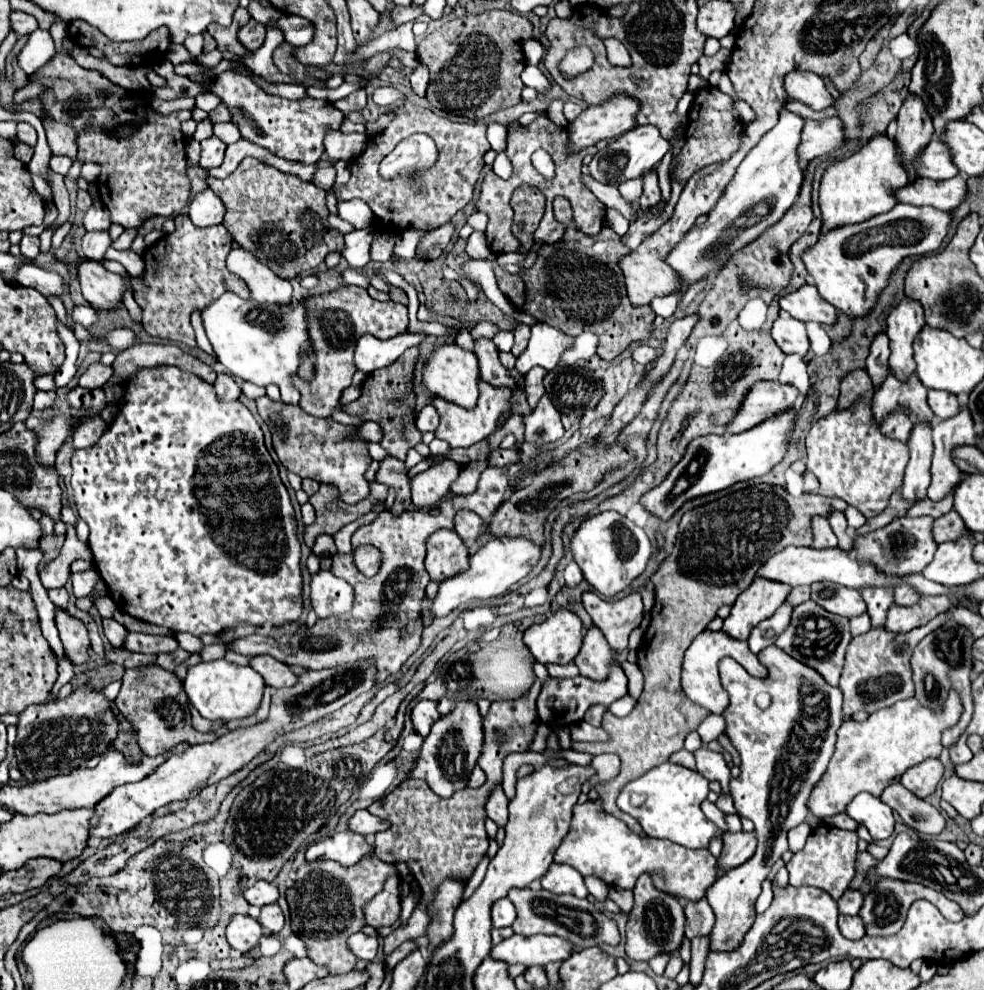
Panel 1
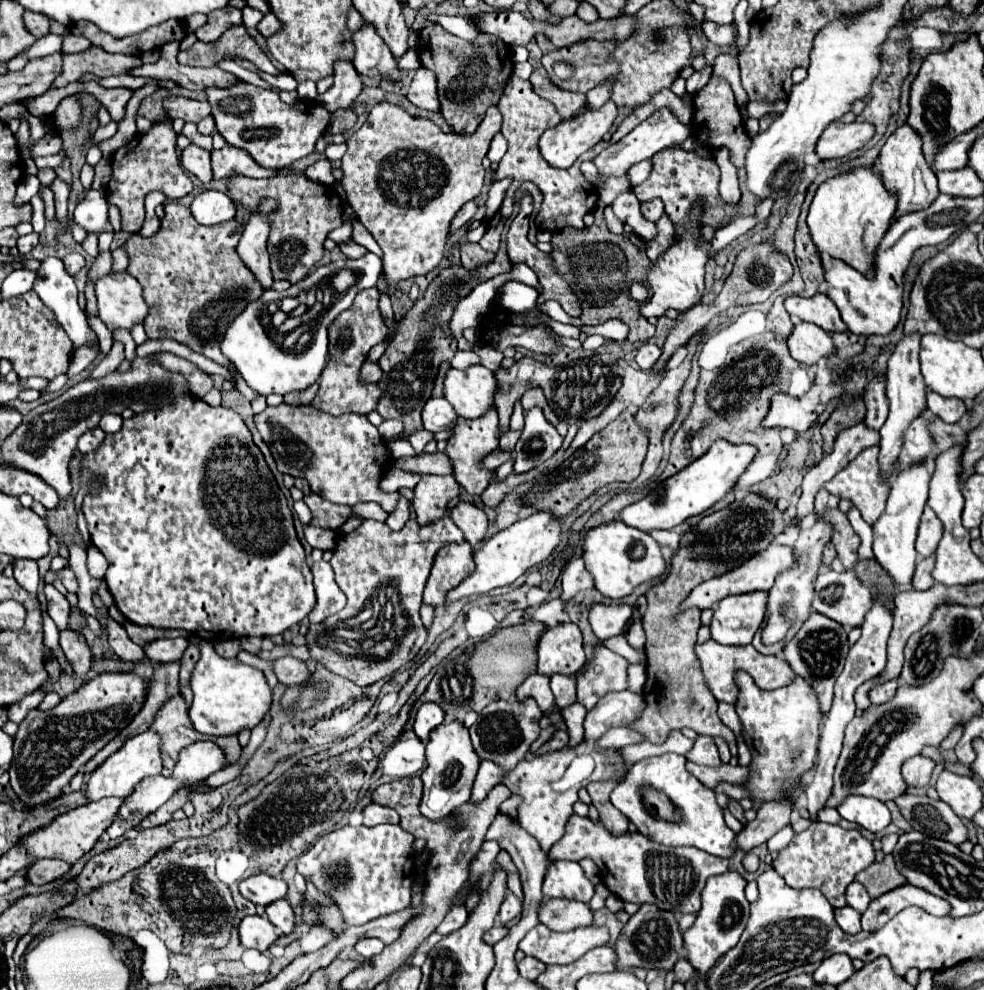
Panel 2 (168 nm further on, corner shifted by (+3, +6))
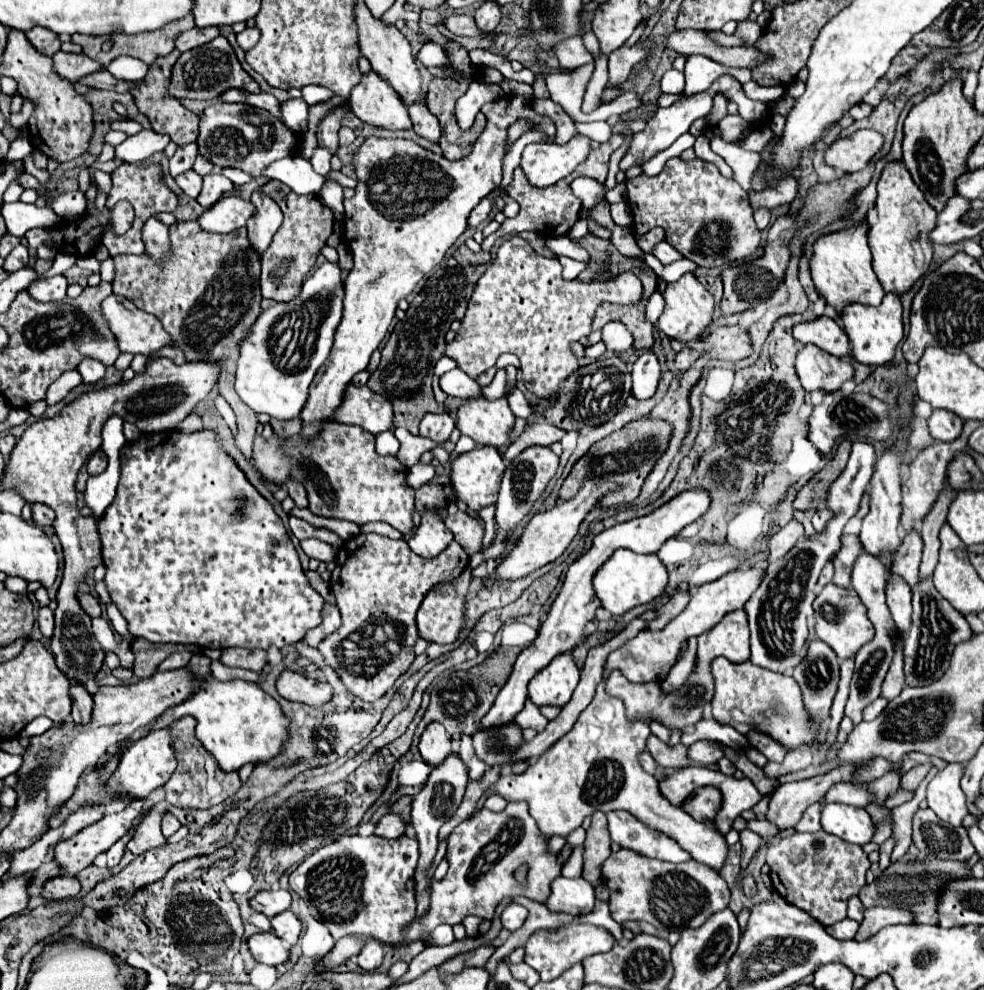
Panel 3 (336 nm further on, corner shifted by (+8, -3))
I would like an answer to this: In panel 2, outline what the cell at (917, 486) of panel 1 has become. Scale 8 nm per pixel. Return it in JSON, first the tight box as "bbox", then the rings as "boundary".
{"bbox":[872,463,930,593],"boundary":[[[926,463],[912,465],[910,469],[900,471],[894,477],[894,481],[890,481],[890,497],[888,497],[886,511],[872,525],[874,557],[886,569],[888,577],[894,581],[898,593],[906,591],[910,587],[910,581],[914,575],[914,565],[916,565],[916,555],[918,555],[914,551],[914,541],[916,541],[920,515],[922,515],[922,511],[926,507],[926,499],[928,499],[928,483],[930,483],[930,467]]]}

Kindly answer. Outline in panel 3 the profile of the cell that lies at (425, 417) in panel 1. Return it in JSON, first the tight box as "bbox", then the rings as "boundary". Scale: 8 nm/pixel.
{"bbox":[419,412,453,444],"boundary":[[[447,412],[441,414],[425,414],[421,424],[419,424],[419,436],[429,438],[437,444],[443,444],[449,440],[453,432],[453,418]]]}

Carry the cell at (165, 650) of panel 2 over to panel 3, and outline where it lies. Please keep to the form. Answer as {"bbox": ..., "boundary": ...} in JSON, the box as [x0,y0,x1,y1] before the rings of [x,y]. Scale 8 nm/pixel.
{"bbox":[157,652,193,672],"boundary":[[[177,652],[177,654],[171,654],[169,658],[165,658],[165,660],[163,660],[163,662],[157,666],[157,672],[167,672],[167,670],[185,668],[191,656],[193,656],[191,652]]]}

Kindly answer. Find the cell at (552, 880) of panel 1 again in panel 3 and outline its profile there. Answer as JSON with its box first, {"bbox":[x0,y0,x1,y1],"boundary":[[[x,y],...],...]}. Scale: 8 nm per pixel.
{"bbox":[543,878,595,914],"boundary":[[[555,878],[551,884],[551,894],[543,902],[551,912],[565,912],[565,914],[587,914],[593,910],[595,892],[589,882],[583,878]]]}

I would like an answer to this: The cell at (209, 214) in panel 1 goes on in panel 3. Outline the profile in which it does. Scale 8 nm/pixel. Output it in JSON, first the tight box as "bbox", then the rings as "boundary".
{"bbox":[197,196,253,234],"boundary":[[[229,196],[229,198],[219,200],[213,208],[205,210],[197,218],[197,224],[203,230],[223,234],[223,232],[231,232],[235,228],[245,226],[245,222],[251,214],[253,214],[253,204],[251,202],[245,202],[237,196]]]}

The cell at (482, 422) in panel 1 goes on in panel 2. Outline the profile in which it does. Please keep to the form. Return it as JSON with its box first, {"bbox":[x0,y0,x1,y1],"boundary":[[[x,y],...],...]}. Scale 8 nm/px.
{"bbox":[446,409,500,495],"boundary":[[[490,409],[484,417],[468,421],[468,419],[458,419],[458,425],[452,429],[452,437],[448,439],[448,449],[446,455],[452,461],[452,469],[454,469],[454,479],[458,479],[458,485],[462,489],[466,489],[470,495],[480,495],[492,481],[494,481],[494,471],[484,469],[480,465],[480,461],[490,455],[496,447],[498,447],[498,437],[500,437],[500,429],[498,429],[498,413],[496,409]]]}

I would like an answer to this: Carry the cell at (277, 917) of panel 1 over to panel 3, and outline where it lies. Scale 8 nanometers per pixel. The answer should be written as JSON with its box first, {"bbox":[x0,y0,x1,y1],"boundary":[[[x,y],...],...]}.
{"bbox":[271,910,301,946],"boundary":[[[285,910],[283,914],[277,914],[275,918],[271,918],[271,926],[273,926],[273,932],[291,946],[297,942],[297,936],[301,932],[301,922],[291,910]]]}

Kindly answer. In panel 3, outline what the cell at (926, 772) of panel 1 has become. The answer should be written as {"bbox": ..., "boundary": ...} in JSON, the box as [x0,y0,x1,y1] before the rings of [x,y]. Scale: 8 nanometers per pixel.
{"bbox":[901,764,933,792],"boundary":[[[921,764],[921,766],[915,766],[915,768],[911,768],[909,772],[905,772],[905,774],[901,776],[901,788],[903,788],[903,790],[909,790],[909,792],[915,792],[917,786],[921,784],[921,780],[925,778],[925,774],[929,772],[931,766],[933,766],[933,764]]]}

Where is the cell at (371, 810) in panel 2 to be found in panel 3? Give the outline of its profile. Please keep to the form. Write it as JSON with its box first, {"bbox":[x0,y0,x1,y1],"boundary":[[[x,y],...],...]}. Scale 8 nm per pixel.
{"bbox":[375,814,405,838],"boundary":[[[385,814],[375,824],[375,834],[383,838],[399,838],[405,834],[405,824],[401,824],[401,818],[397,818],[395,814]]]}

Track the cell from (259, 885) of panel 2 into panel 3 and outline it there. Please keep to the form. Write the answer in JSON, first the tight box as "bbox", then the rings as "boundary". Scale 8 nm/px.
{"bbox":[249,888,291,918],"boundary":[[[283,888],[279,890],[261,890],[251,900],[249,906],[269,918],[285,912],[291,906],[291,894]]]}

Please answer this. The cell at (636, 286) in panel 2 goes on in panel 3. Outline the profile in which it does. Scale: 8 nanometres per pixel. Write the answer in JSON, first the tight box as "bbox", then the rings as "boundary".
{"bbox":[445,236,643,398],"boundary":[[[511,236],[499,246],[497,258],[487,268],[487,272],[479,278],[475,292],[469,300],[465,318],[461,320],[461,330],[457,332],[457,338],[451,344],[447,344],[445,354],[457,360],[457,366],[465,370],[471,378],[477,378],[481,372],[495,366],[499,354],[513,352],[521,360],[525,386],[541,398],[553,398],[559,392],[559,382],[565,380],[575,368],[579,368],[577,358],[571,354],[569,348],[571,342],[591,334],[591,320],[597,306],[601,302],[635,306],[639,304],[641,296],[643,296],[643,286],[631,272],[621,274],[613,282],[605,282],[605,284],[585,284],[577,280],[565,280],[561,276],[559,260],[535,254],[533,248],[521,236]]]}

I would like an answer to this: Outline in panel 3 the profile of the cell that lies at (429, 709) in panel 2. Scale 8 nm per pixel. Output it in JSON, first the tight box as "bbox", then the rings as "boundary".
{"bbox":[419,722,451,766],"boundary":[[[431,722],[421,738],[419,738],[419,752],[429,766],[439,766],[451,754],[451,742],[445,728],[437,722]]]}

